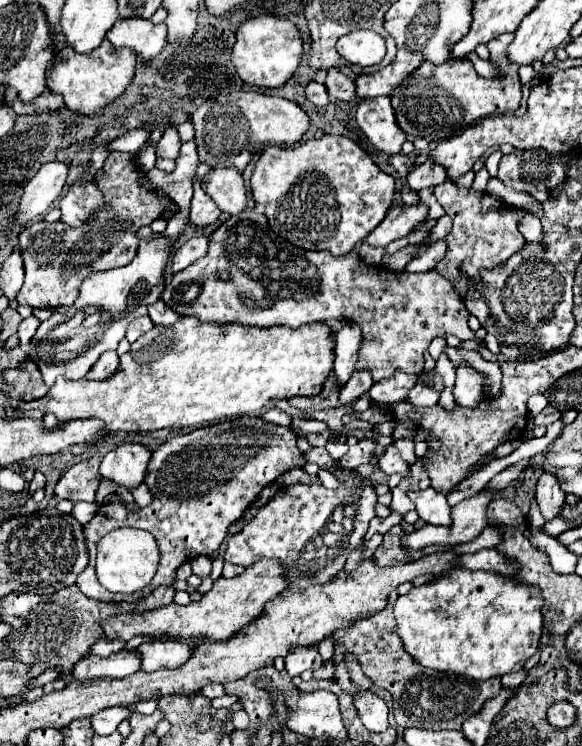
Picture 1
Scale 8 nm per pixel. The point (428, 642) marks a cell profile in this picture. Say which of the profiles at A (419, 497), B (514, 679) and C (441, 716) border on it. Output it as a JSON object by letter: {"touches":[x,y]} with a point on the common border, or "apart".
{"A":"apart","B":{"touches":[511,672]},"C":{"touches":[426,666]}}

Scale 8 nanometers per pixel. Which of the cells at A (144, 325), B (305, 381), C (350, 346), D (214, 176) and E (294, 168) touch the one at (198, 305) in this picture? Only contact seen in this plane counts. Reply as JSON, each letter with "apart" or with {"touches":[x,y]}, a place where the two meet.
{"A":"apart","B":{"touches":[249,325]},"C":{"touches":[360,342]},"D":{"touches":[239,213]},"E":{"touches":[298,245]}}

